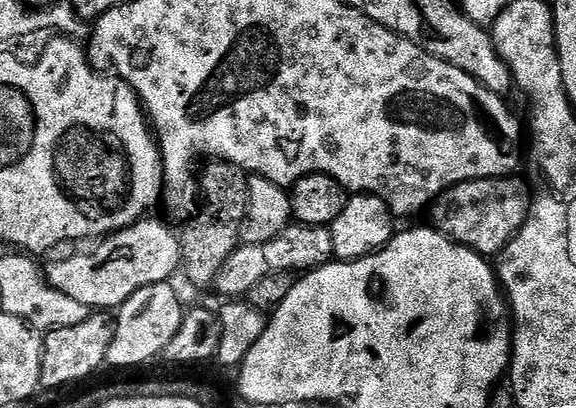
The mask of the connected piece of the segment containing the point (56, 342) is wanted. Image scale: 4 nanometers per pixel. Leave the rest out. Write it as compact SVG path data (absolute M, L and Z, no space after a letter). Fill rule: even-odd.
M95 311L87 316L85 323L77 327L52 329L43 337L43 358L39 384L45 390L59 389L62 385L71 385L74 381L83 381L91 377L107 360L107 352L113 343L116 318L107 311Z

